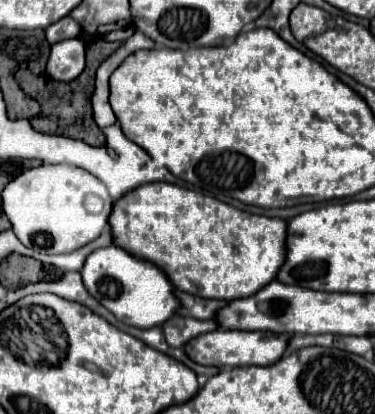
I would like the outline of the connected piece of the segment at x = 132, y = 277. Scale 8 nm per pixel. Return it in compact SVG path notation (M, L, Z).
M110 244L94 250L86 262L86 290L120 322L136 328L154 328L168 322L182 306L174 294L174 286L166 274L152 262L130 256L124 248Z

